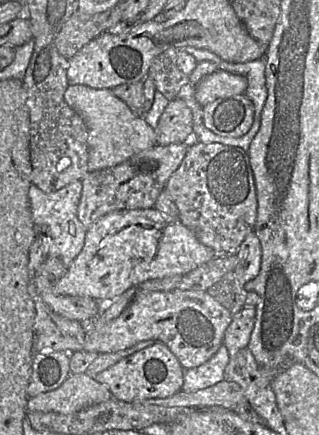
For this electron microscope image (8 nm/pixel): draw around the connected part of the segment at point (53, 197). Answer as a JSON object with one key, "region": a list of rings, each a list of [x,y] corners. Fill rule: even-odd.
{"region":[[[76,180],[52,192],[43,192],[31,185],[29,200],[33,221],[36,225],[46,226],[51,236],[48,256],[59,257],[65,265],[69,265],[84,246],[87,228],[79,221],[77,209],[81,197],[82,181]]]}

